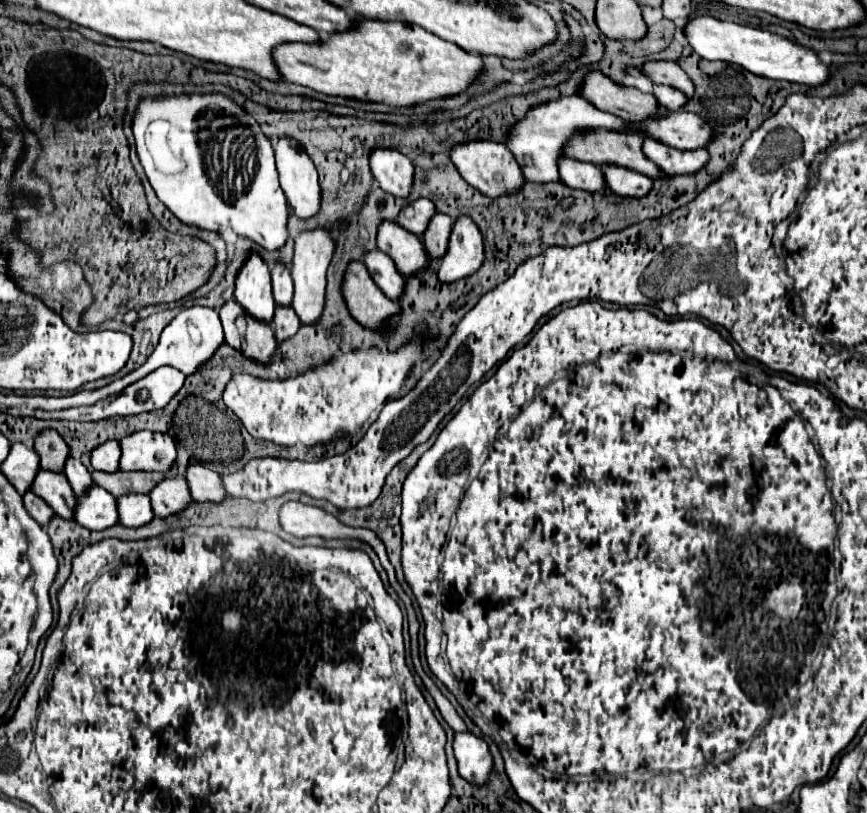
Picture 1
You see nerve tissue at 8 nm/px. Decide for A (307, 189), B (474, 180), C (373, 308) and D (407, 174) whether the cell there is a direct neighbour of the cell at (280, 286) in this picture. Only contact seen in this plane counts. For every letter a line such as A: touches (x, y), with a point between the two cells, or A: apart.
A: apart
B: apart
C: apart
D: apart

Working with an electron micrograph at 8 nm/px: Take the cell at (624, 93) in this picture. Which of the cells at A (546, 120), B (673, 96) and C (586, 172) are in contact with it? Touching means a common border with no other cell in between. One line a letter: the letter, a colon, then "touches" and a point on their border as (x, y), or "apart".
A: touches (606, 111)
B: touches (658, 101)
C: apart

